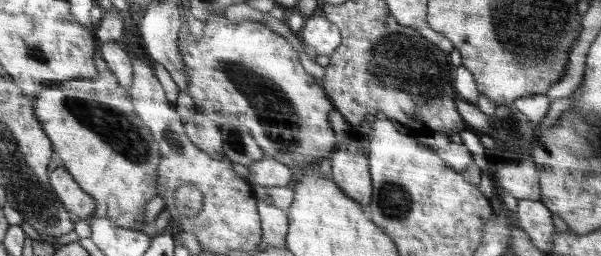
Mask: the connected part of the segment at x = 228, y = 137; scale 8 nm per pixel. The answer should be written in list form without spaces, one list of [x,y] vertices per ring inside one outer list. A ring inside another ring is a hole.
[[[224,122],[220,125],[224,156],[244,167],[265,159],[263,149],[254,141],[244,124]]]

